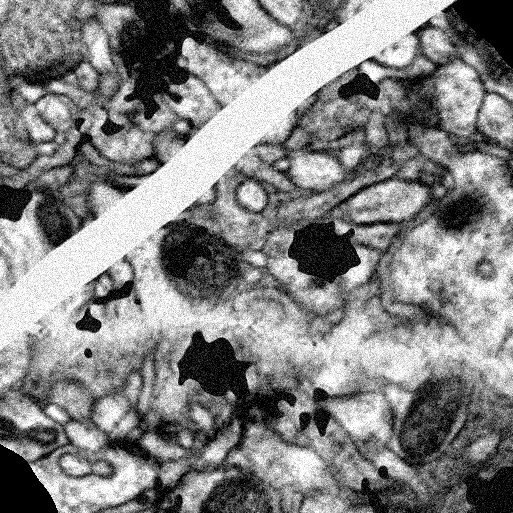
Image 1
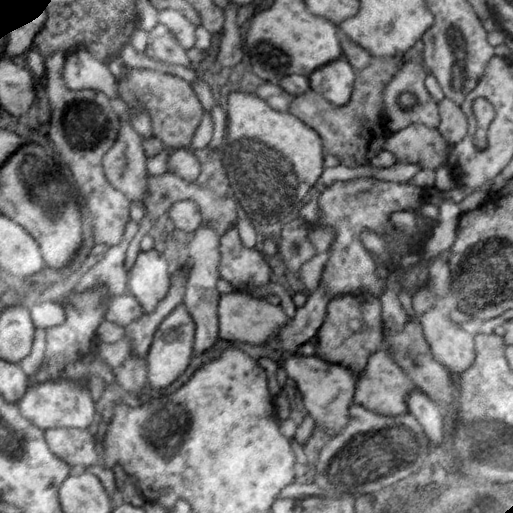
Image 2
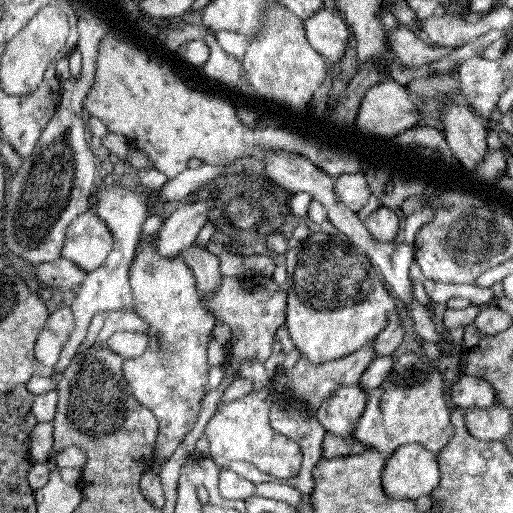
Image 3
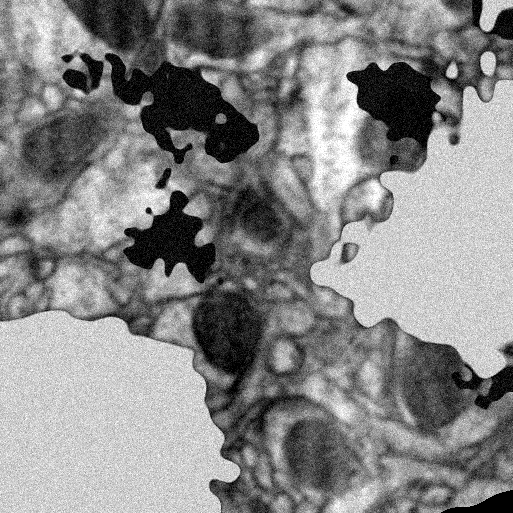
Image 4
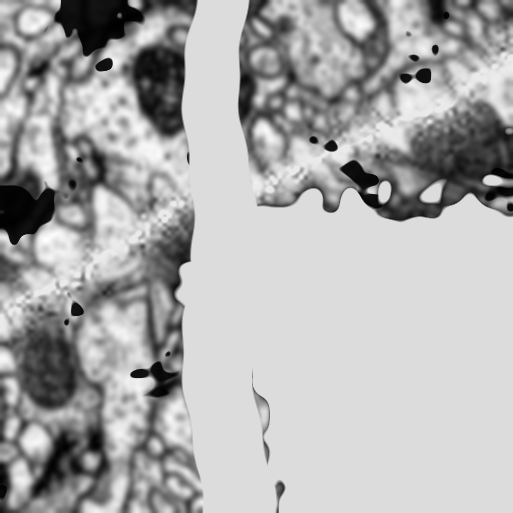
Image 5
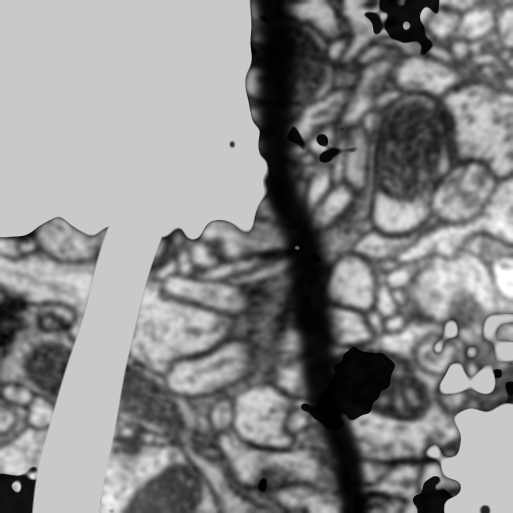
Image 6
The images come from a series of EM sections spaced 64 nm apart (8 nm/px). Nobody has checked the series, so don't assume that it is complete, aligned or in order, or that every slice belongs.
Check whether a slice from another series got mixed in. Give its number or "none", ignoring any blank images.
none

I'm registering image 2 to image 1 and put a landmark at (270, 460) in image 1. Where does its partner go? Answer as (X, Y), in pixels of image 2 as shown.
(439, 297)

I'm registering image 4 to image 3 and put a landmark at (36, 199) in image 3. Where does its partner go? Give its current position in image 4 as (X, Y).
(216, 26)

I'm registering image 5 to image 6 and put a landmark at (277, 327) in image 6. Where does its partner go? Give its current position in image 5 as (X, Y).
(151, 261)

